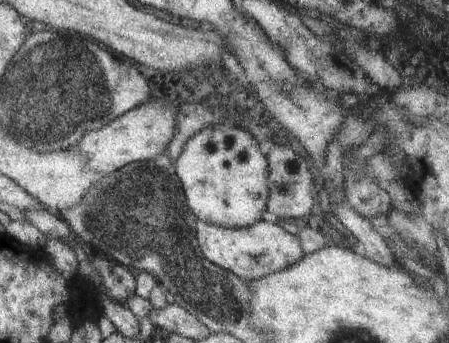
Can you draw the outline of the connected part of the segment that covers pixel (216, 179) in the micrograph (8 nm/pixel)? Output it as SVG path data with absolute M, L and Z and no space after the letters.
M228 124L206 126L186 142L173 165L182 184L186 204L197 220L225 228L246 228L262 221L262 212L267 210L268 162L260 152L259 143L253 130Z

